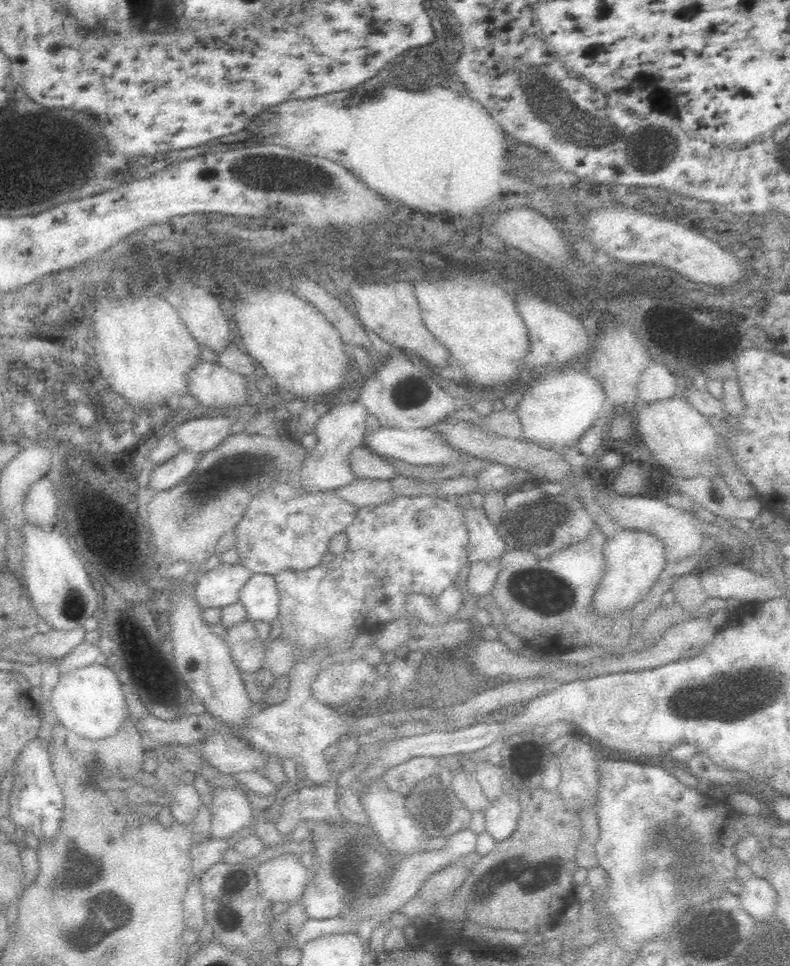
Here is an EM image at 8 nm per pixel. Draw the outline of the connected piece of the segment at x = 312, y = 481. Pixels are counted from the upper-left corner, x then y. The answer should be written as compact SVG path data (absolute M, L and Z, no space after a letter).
M356 401L343 402L338 406L334 405L330 412L323 412L315 426L317 443L308 453L299 470L300 488L304 488L306 492L314 492L314 490L336 491L336 488L343 488L352 483L356 477L350 467L350 456L357 446L365 442L368 415L366 407Z

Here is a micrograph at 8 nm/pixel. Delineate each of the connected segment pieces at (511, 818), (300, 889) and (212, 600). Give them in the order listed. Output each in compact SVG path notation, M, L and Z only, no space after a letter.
M502 794L498 804L494 804L500 812L486 812L486 832L494 836L494 840L504 840L508 838L516 824L518 824L518 816L520 816L520 806L516 800L516 806L510 804L510 796Z
M280 856L260 864L256 878L262 898L270 900L272 904L300 898L310 882L310 878L306 878L306 868L292 856Z
M220 564L218 568L202 574L198 578L198 582L191 582L192 588L194 588L194 598L196 598L196 604L200 608L224 608L224 606L230 606L238 600L238 594L240 594L240 588L248 582L250 578L250 570L246 570L244 566L240 564Z

